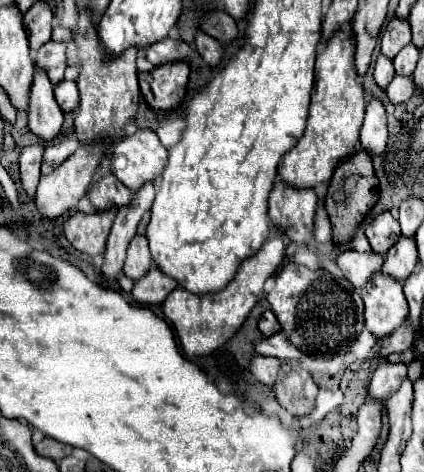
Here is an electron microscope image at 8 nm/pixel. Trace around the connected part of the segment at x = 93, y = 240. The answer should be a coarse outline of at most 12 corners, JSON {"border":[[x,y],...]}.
{"border":[[113,211],[75,213],[67,241],[85,255],[103,255]]}

